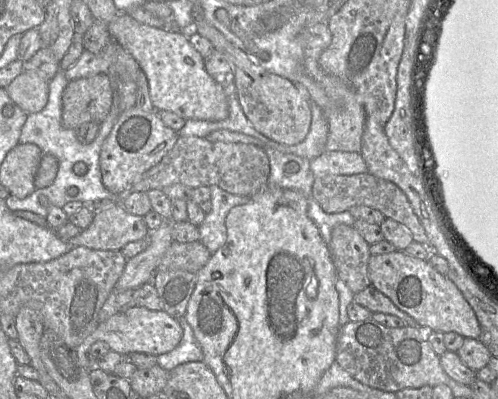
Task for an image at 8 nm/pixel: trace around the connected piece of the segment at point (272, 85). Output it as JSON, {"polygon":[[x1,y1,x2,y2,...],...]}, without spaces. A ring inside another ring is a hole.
{"polygon":[[199,7,192,10,195,32,208,39,214,49,230,63,234,72,234,85,239,104,256,131,266,138,287,146,301,143,307,136,311,123,310,100,304,98,290,80,270,73,252,63,247,55,205,20]]}

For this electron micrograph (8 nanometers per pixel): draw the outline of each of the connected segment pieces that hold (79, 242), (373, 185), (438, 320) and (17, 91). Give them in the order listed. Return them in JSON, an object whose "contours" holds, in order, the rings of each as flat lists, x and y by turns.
{"contours":[[[99,202,92,209,92,223,67,241,70,246,121,250,127,243,148,238,150,234,144,217,129,213,121,202]],[[368,172,354,175,325,175,315,177,312,185,314,198,324,212,329,214,349,211,355,206,367,206,381,212,385,218,402,224,411,234,413,241,429,247,429,241,424,228,406,195,392,182,377,178]],[[404,251,371,255,368,262,371,285,389,298,401,311,413,318,425,331,455,332,463,338,479,339,481,327,462,293,446,276,437,272,427,260,407,255]],[[22,71,5,89,13,103,28,115,44,109,48,83,33,71]]]}

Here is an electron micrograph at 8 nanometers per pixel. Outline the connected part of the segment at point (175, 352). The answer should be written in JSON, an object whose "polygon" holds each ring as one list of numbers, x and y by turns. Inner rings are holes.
{"polygon":[[185,317,178,319,183,329,183,336,179,344,170,352,157,356,157,365,164,370,171,371,177,366,203,360,203,352,198,344,191,326]]}

